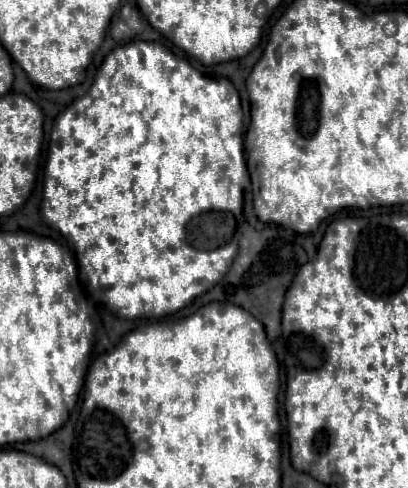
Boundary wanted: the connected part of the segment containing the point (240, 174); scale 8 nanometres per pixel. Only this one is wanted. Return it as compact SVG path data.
M131 41L115 47L97 71L97 77L87 91L87 95L73 101L65 113L61 113L53 125L49 137L49 159L45 167L45 193L43 193L43 215L49 227L61 231L69 241L75 261L79 267L79 277L87 283L91 297L101 299L117 317L165 317L197 295L203 295L213 285L217 285L229 271L237 247L239 233L233 209L243 209L243 189L249 185L249 173L245 167L243 140L243 111L237 89L225 77L211 77L202 74L189 65L187 59L178 57L172 51L155 41Z

